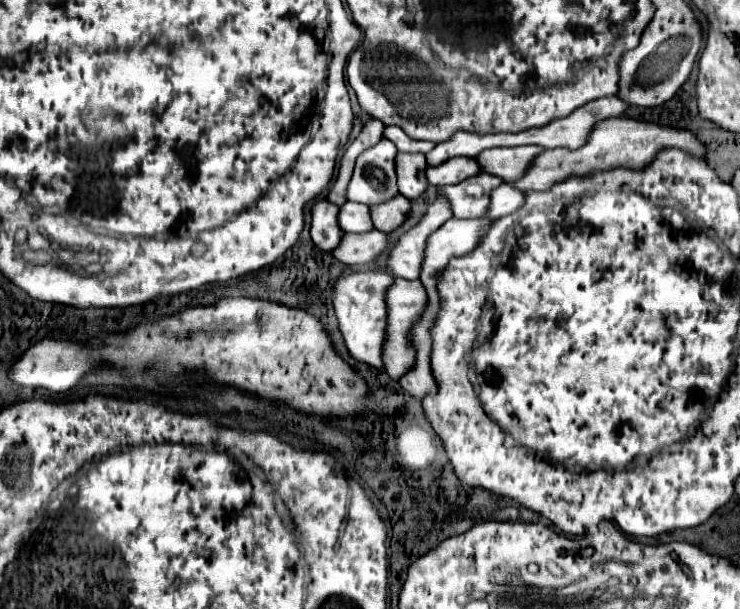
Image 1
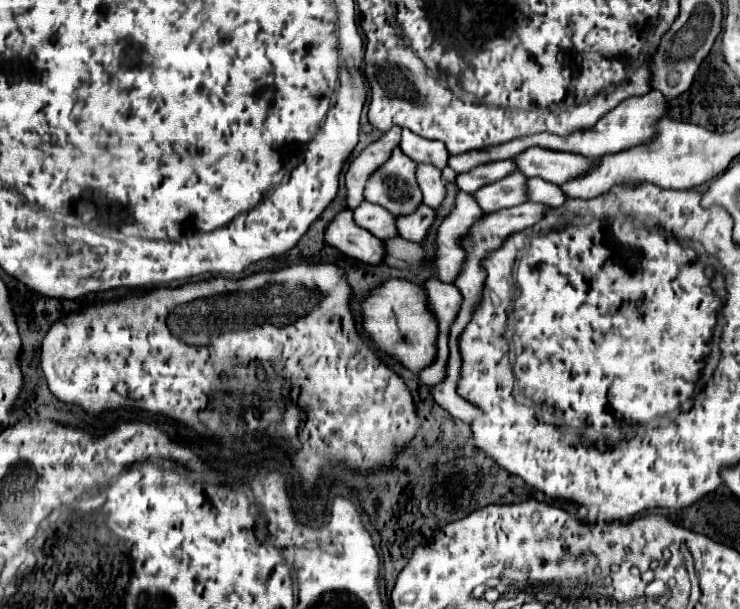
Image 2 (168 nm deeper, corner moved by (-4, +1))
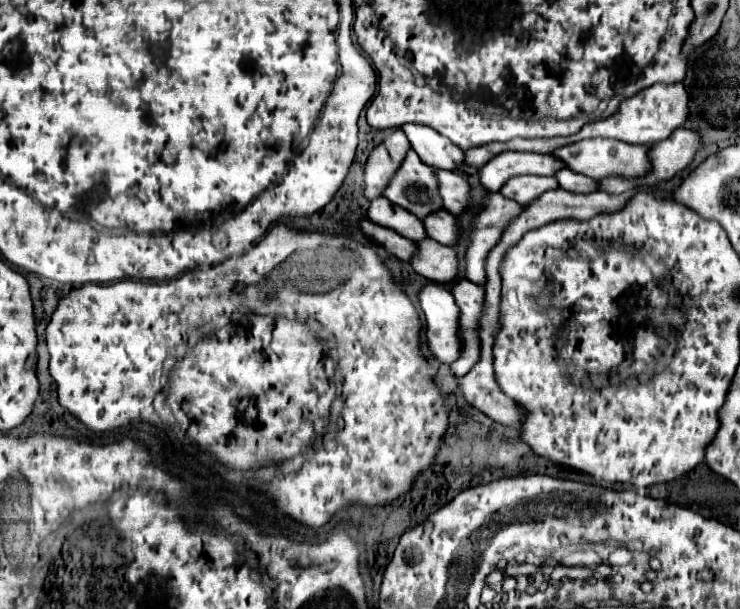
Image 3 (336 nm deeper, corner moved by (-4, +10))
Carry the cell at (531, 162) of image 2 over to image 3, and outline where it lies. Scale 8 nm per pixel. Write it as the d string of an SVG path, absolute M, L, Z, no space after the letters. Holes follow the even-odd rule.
M592 138L592 140L582 140L564 148L558 148L554 154L566 162L566 166L574 172L586 174L596 180L604 180L604 176L640 176L644 168L648 168L648 156L644 152L648 146L642 144L626 144L626 142L616 142L608 138Z

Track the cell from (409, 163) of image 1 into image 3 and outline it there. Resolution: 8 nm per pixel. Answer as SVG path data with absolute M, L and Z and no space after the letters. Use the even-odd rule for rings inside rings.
M438 170L438 182L440 182L440 196L444 200L444 208L456 216L470 210L470 184L456 172Z

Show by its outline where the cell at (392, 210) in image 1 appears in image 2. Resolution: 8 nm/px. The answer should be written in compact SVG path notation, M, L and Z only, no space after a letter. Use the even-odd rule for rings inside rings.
M422 203L422 205L418 205L418 209L414 213L396 217L396 229L402 239L420 243L426 239L426 233L430 229L432 221L434 221L434 209Z

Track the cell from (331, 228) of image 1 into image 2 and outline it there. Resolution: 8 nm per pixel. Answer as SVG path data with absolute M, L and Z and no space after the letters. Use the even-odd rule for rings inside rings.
M350 209L340 211L328 223L324 237L332 247L336 247L340 253L344 253L352 259L376 265L384 257L384 241L376 239L366 229L360 229L352 219Z

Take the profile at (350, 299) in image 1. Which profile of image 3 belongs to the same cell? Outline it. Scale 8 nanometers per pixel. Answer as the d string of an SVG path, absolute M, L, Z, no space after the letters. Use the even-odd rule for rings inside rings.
M428 284L420 292L420 304L426 316L426 338L432 354L444 362L452 364L460 356L460 308L454 304L450 288L444 284Z

